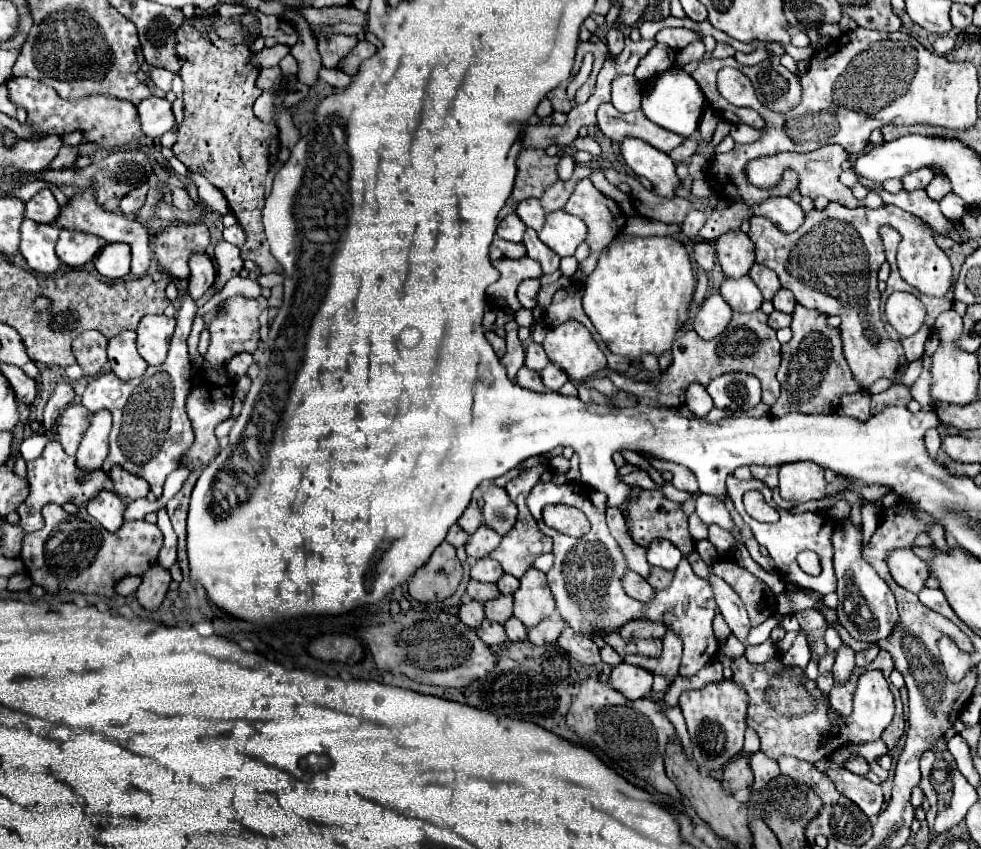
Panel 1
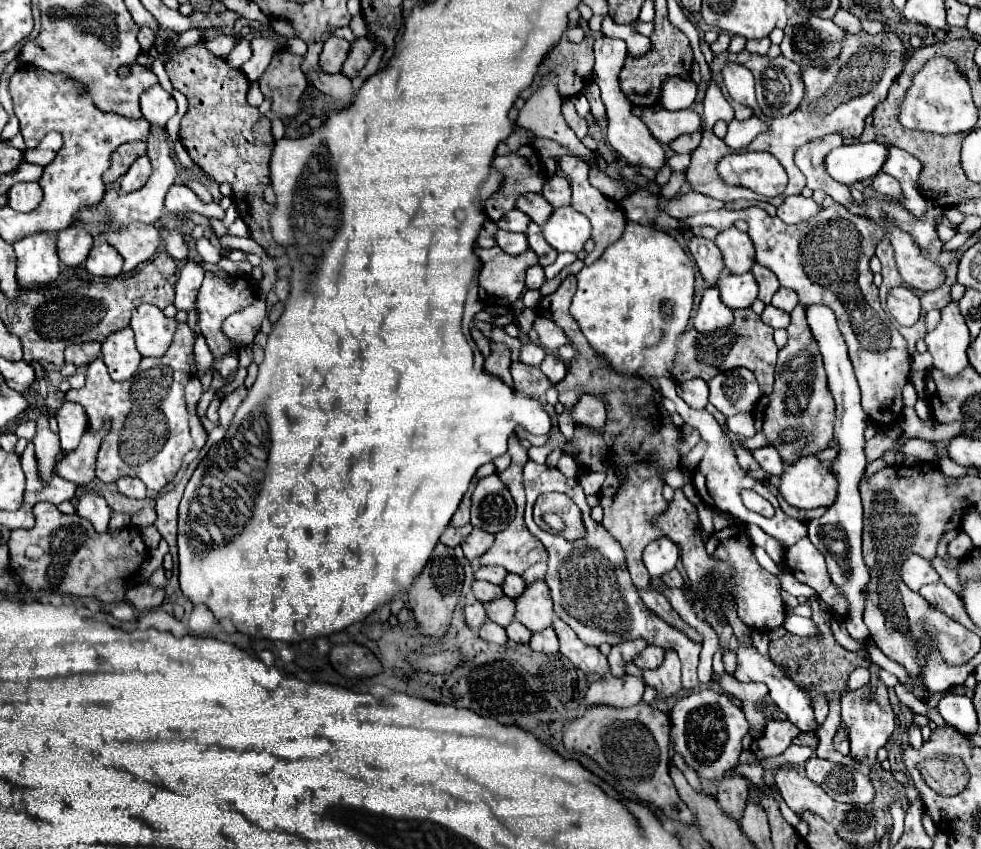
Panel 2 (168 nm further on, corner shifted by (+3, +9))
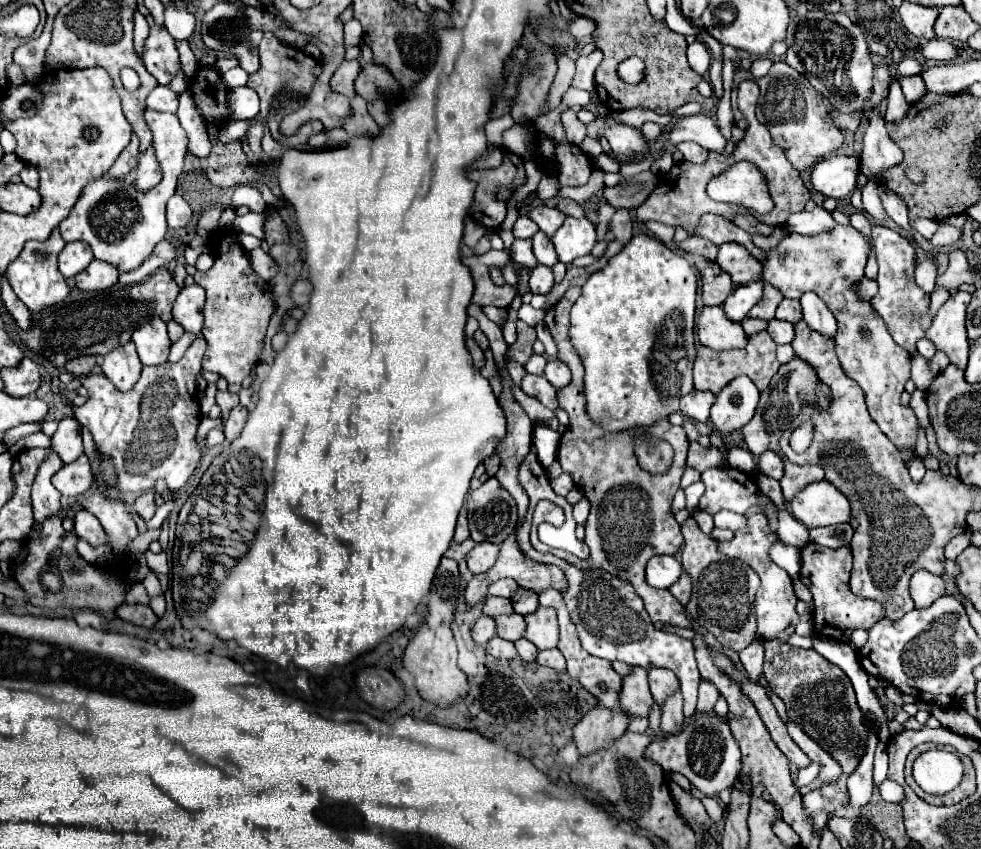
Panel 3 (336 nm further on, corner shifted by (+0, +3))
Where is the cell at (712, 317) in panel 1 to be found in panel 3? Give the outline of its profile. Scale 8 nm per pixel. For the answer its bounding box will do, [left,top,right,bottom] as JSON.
[697,306,747,352]

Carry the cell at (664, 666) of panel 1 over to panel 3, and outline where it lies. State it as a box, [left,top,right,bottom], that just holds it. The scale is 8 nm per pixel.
[661,690,685,736]

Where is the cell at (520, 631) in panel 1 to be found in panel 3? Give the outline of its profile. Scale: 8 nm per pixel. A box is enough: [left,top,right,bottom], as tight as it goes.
[515,638,537,662]

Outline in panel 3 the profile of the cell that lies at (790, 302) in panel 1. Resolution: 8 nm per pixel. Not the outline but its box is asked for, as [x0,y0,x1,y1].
[777,298,801,324]

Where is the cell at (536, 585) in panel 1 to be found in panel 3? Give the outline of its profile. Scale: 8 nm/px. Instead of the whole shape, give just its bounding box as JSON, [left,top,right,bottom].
[525,606,559,650]

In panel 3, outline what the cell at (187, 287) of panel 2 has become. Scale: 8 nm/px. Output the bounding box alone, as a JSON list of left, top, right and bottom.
[173,284,205,334]

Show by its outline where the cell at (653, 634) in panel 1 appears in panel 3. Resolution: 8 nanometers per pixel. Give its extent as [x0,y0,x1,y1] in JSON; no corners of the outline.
[621,668,653,718]

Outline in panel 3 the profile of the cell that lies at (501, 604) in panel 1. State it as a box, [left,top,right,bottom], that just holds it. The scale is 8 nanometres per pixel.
[495,614,525,642]

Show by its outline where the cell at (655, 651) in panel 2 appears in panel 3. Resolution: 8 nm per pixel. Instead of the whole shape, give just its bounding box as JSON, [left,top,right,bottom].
[649,668,679,706]

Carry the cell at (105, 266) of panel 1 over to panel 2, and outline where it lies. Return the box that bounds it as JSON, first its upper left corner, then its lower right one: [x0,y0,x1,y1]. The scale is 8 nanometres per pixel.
[84,242,122,278]

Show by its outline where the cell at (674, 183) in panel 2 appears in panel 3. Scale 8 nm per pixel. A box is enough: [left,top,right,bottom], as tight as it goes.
[703,264,733,306]

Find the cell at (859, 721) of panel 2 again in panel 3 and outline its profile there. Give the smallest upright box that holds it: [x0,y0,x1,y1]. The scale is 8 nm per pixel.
[847,726,877,808]

